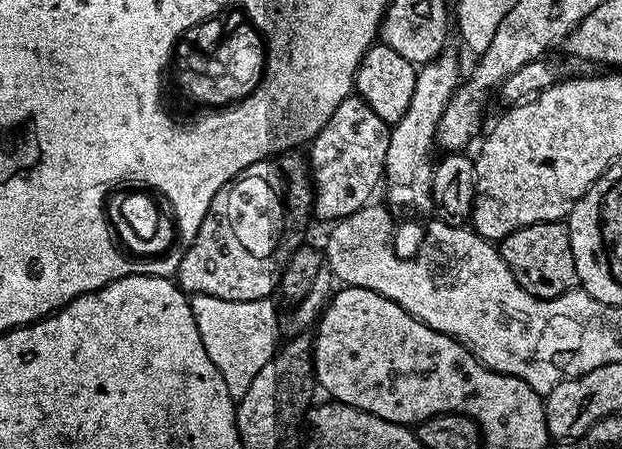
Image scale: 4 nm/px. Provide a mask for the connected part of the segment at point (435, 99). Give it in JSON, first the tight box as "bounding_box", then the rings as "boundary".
{"bounding_box":[385,52,460,207],"boundary":[[[450,52],[438,54],[432,62],[424,62],[418,67],[413,100],[409,100],[409,108],[405,108],[405,116],[401,116],[401,120],[391,126],[389,152],[385,156],[387,165],[385,190],[387,186],[388,198],[386,201],[392,207],[407,206],[410,202],[428,201],[430,203],[432,201],[433,157],[431,158],[431,149],[436,149],[438,122],[460,83],[459,58]]]}

